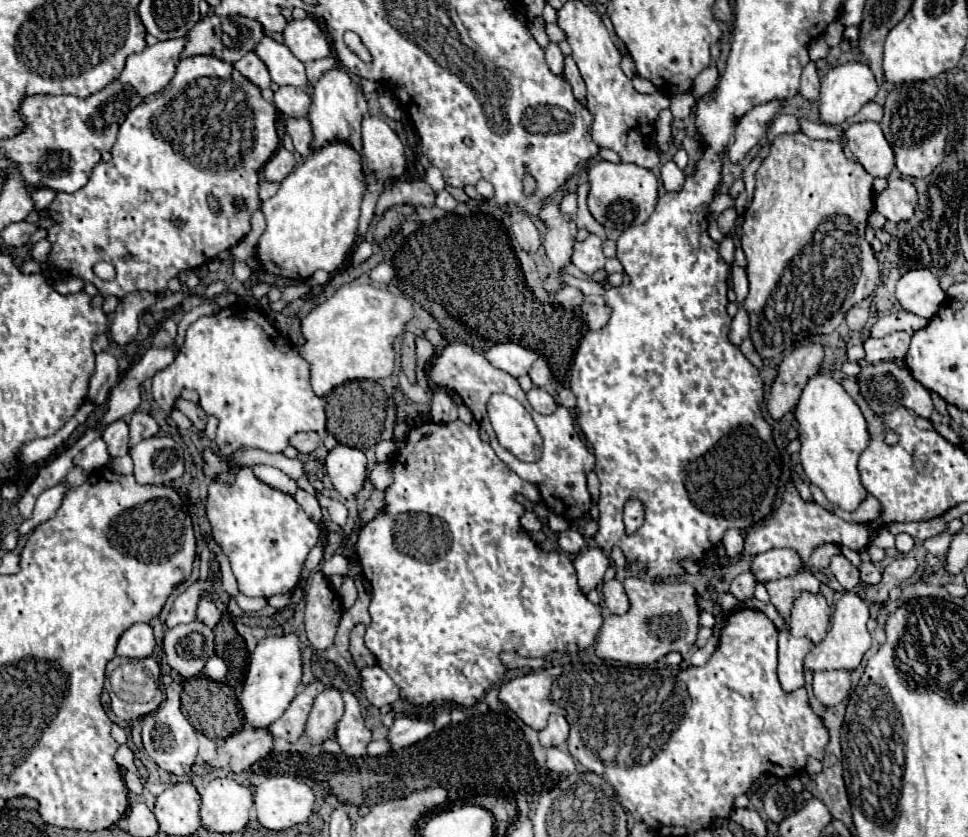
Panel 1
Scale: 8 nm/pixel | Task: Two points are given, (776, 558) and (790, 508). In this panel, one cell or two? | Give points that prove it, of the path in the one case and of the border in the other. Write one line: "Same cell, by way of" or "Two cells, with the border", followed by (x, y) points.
Two cells, with the border (753, 556), (770, 551), (771, 549), (789, 548), (797, 551), (800, 558), (808, 565)

